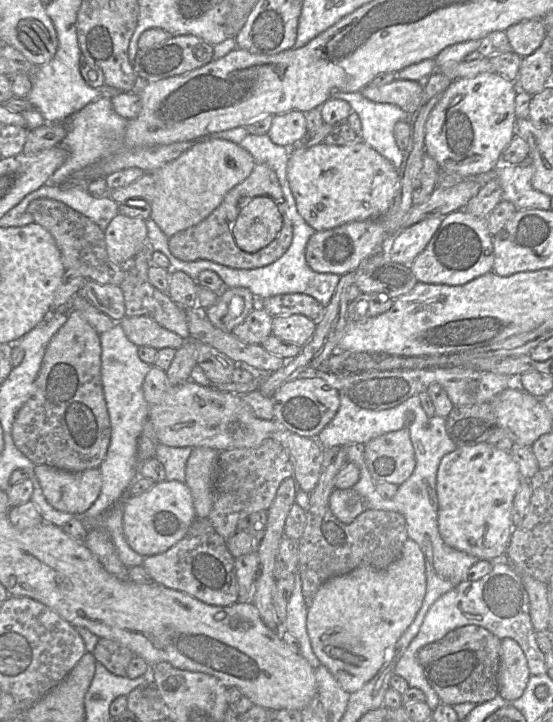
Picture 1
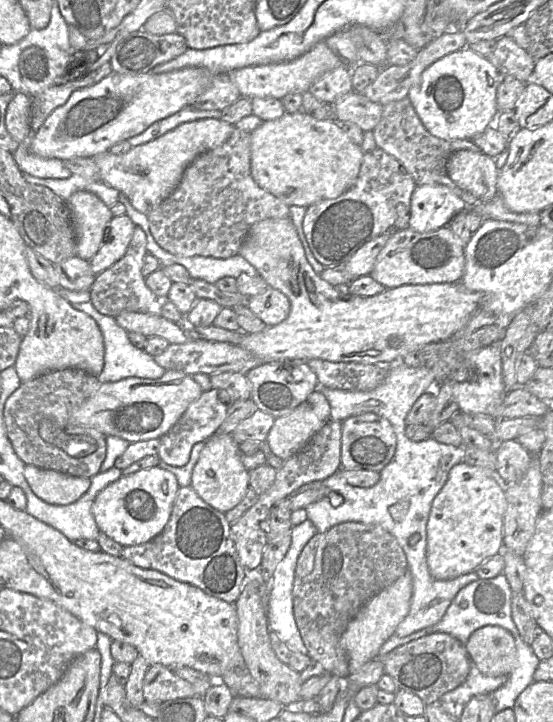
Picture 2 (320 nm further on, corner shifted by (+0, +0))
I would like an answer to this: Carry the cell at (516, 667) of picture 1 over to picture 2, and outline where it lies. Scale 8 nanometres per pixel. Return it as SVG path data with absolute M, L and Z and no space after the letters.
M487 625L475 630L465 647L472 663L486 676L509 675L516 666L515 640L500 626Z

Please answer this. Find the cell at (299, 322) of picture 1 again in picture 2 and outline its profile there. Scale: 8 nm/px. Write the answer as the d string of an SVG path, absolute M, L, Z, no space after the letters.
M268 287L264 292L247 298L247 307L266 326L274 326L284 321L290 313L291 303L281 291Z

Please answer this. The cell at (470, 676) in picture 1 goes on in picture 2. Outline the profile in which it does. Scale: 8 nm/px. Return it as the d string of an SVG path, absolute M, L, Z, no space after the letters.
M442 632L412 640L380 657L380 660L385 674L393 678L397 690L415 694L426 705L439 703L442 695L464 683L471 667L465 644Z

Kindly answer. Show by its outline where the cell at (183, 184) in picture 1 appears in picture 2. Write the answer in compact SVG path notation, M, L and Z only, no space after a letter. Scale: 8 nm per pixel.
M200 119L183 123L159 138L131 147L125 154L115 155L106 151L87 158L94 160L102 182L124 194L136 210L148 215L176 189L185 169L194 159L221 146L234 127L220 119Z

